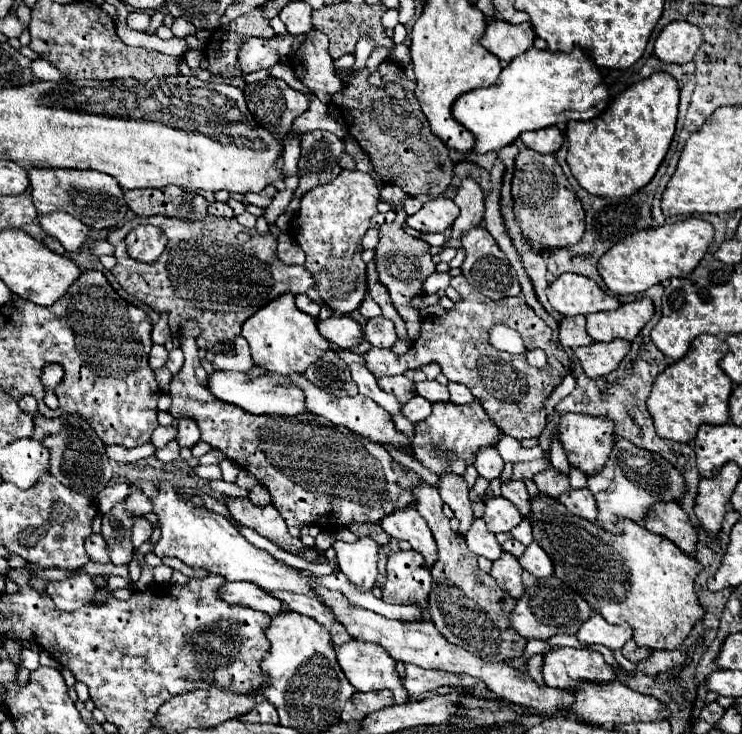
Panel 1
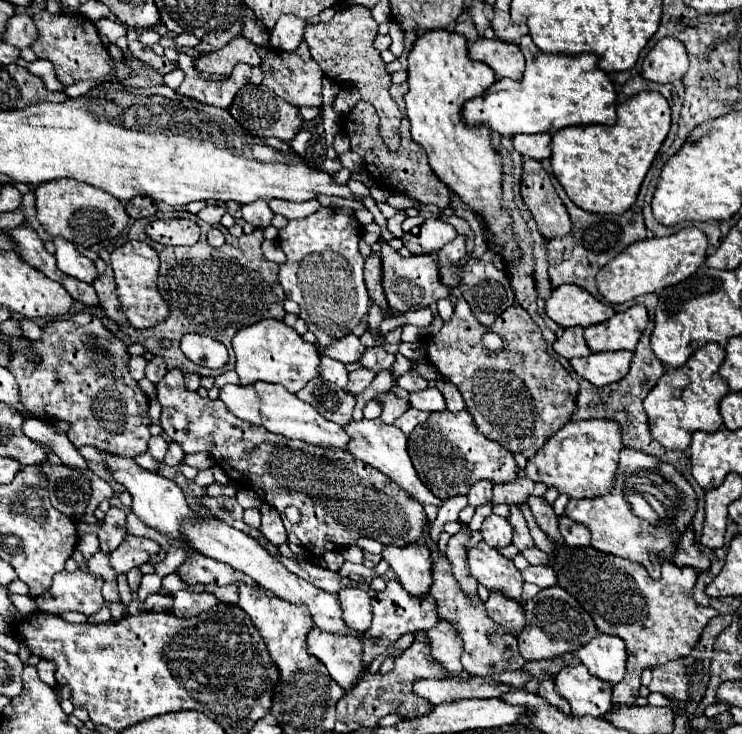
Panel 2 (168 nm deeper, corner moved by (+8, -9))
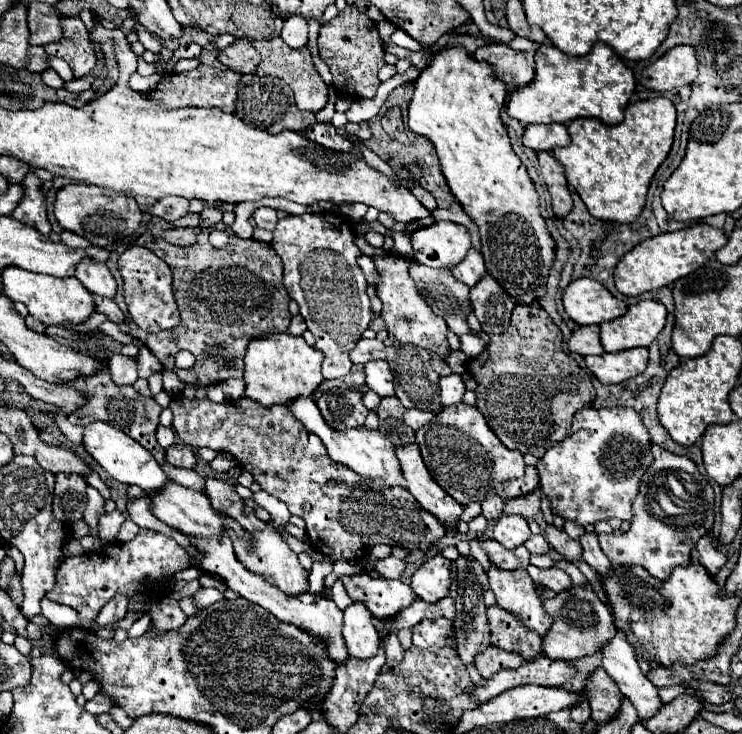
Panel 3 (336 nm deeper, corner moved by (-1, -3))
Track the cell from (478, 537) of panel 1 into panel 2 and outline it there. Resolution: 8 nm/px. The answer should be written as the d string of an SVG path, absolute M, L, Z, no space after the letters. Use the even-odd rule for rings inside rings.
M480 542L476 548L468 550L468 566L472 576L482 586L486 586L490 592L504 594L506 598L518 602L520 610L524 610L524 602L520 598L524 580L512 560L498 554L486 542Z

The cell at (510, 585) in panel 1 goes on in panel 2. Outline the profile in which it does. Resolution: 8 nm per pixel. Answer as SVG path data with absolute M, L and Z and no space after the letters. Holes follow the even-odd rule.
M490 594L484 606L486 606L488 616L496 624L500 624L508 634L518 636L524 630L526 618L520 612L520 606L516 606L516 602L508 602L508 598L504 598L502 594Z

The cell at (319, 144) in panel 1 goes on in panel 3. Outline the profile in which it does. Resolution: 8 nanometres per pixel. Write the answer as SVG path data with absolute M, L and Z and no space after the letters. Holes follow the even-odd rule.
M317 122L317 124L313 124L313 128L305 130L305 136L329 150L335 150L335 152L351 152L353 150L353 144L347 138L339 136L337 128L333 124Z

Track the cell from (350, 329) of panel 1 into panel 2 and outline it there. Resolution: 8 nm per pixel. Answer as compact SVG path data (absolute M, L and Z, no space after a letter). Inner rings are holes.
M348 334L340 342L334 342L332 346L328 346L328 356L342 364L350 364L350 362L358 362L362 358L364 350L366 348L362 346L360 338L356 338L354 334Z

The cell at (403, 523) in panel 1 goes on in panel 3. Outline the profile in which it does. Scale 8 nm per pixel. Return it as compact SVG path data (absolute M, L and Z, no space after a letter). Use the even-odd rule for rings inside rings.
M435 554L431 558L431 562L421 564L413 572L413 576L411 576L413 592L425 602L437 602L437 600L445 598L449 594L449 586L451 586L449 568L451 568L451 562L445 556Z

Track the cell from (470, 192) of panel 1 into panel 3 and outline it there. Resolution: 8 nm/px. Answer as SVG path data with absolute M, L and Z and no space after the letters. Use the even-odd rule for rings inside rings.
M471 248L471 250L467 252L465 260L461 260L461 264L455 264L455 266L451 268L451 274L453 274L459 282L463 282L463 284L467 284L467 286L475 286L477 280L485 274L485 262L483 262L481 252L475 250L475 248Z

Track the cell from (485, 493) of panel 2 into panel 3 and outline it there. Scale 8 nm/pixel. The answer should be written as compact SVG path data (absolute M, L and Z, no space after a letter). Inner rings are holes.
M493 494L493 496L489 496L489 500L483 500L481 502L481 508L483 508L483 516L487 518L487 520L495 520L495 518L499 518L503 512L503 500L497 496L497 494Z

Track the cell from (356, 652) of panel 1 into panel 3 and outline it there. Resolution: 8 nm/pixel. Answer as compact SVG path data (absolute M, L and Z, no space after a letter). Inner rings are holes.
M219 536L219 538L191 538L191 544L195 544L205 556L199 562L199 568L203 572L215 574L219 578L225 580L225 584L229 588L233 588L235 592L239 592L245 600L255 602L259 606L263 606L267 612L271 612L273 616L277 616L281 622L289 622L289 624L297 624L297 628L301 628L303 632L309 632L309 636L313 636L317 642L321 642L325 646L325 654L337 662L343 664L349 654L345 652L345 640L341 636L341 628L343 628L343 612L337 608L337 604L333 600L321 598L317 594L301 594L301 596L285 596L283 592L279 592L275 586L271 586L269 582L265 582L263 578L259 578L257 574L251 574L249 570L245 570L245 566L239 564L235 552L233 552L233 542L229 536Z

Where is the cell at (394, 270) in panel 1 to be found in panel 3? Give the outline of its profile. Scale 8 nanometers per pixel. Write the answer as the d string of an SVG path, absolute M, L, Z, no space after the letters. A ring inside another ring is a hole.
M413 262L409 274L433 312L447 320L447 326L455 334L471 332L467 326L467 314L471 312L469 288L465 288L465 284L461 284L451 270L435 270Z

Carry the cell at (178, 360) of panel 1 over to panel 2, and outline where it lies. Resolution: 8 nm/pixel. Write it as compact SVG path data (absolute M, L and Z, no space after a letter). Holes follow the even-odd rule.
M154 356L154 358L148 362L148 366L146 366L146 378L148 378L152 384L158 384L158 382L164 378L166 372L168 372L168 370L166 370L166 362L164 362L162 356Z

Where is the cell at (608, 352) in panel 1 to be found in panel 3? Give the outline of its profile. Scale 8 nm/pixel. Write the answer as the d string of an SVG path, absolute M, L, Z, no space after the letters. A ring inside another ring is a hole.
M631 348L613 354L601 356L585 356L585 364L589 372L603 384L617 384L641 374L647 366L647 348Z

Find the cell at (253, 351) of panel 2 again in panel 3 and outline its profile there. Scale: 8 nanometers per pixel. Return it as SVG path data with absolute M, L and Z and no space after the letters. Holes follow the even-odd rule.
M275 332L273 336L259 336L259 340L251 340L245 354L245 374L243 380L247 384L245 396L257 400L263 406L287 404L297 396L311 396L319 384L321 376L323 352L309 346L303 336L289 336L287 332Z

